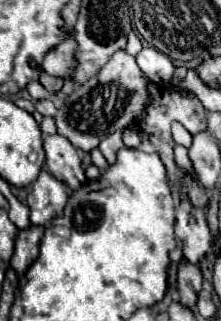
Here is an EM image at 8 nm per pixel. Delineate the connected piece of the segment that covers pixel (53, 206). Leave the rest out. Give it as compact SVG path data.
M42 169L40 177L32 183L32 191L28 195L32 225L48 227L52 217L62 215L68 195L70 195L68 187L54 179L46 169Z

